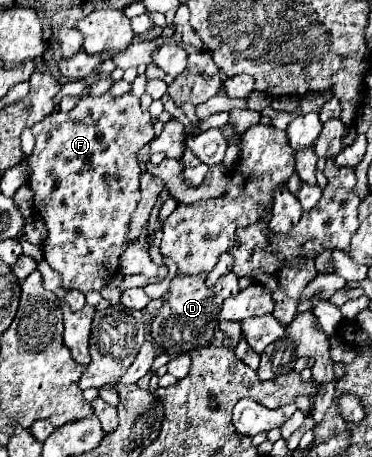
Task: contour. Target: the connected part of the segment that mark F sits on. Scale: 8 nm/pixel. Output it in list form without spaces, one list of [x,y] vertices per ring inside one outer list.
[[[124,93],[122,97],[112,97],[112,95],[102,95],[102,97],[84,97],[76,103],[74,109],[70,111],[54,111],[50,113],[46,119],[42,119],[40,123],[36,123],[32,127],[32,133],[36,137],[36,145],[34,145],[34,151],[32,155],[28,157],[28,167],[30,167],[30,177],[28,177],[28,187],[34,191],[34,215],[38,215],[44,225],[46,225],[46,239],[42,243],[42,253],[44,253],[44,259],[48,261],[48,265],[58,271],[62,275],[62,289],[78,289],[82,293],[90,293],[90,291],[102,291],[118,273],[118,267],[120,267],[120,255],[124,253],[128,241],[128,231],[130,231],[130,217],[138,205],[138,199],[140,199],[140,175],[142,175],[142,169],[138,167],[136,163],[136,153],[140,147],[144,147],[148,141],[154,139],[154,129],[150,127],[150,113],[148,111],[142,111],[140,109],[140,99],[136,99],[134,95],[130,93]]]

